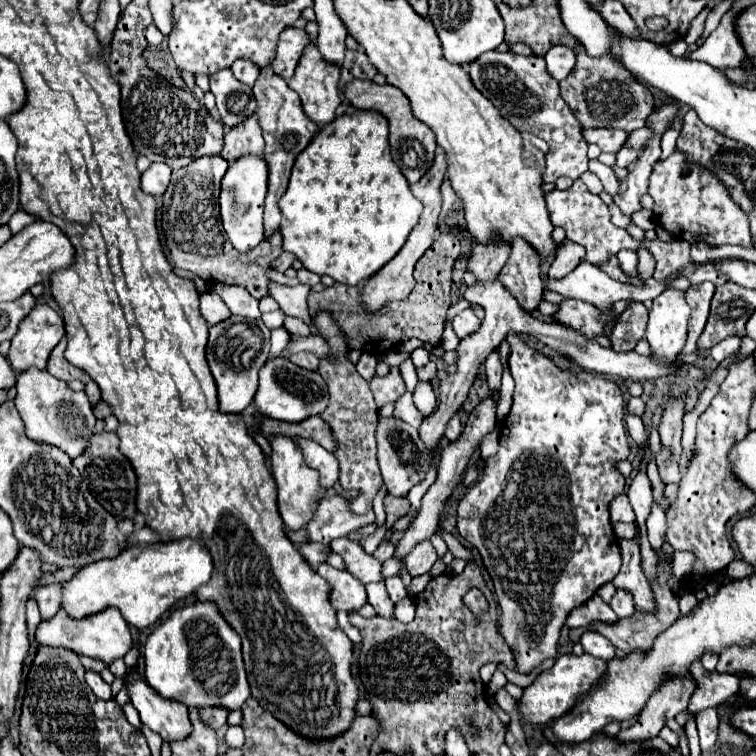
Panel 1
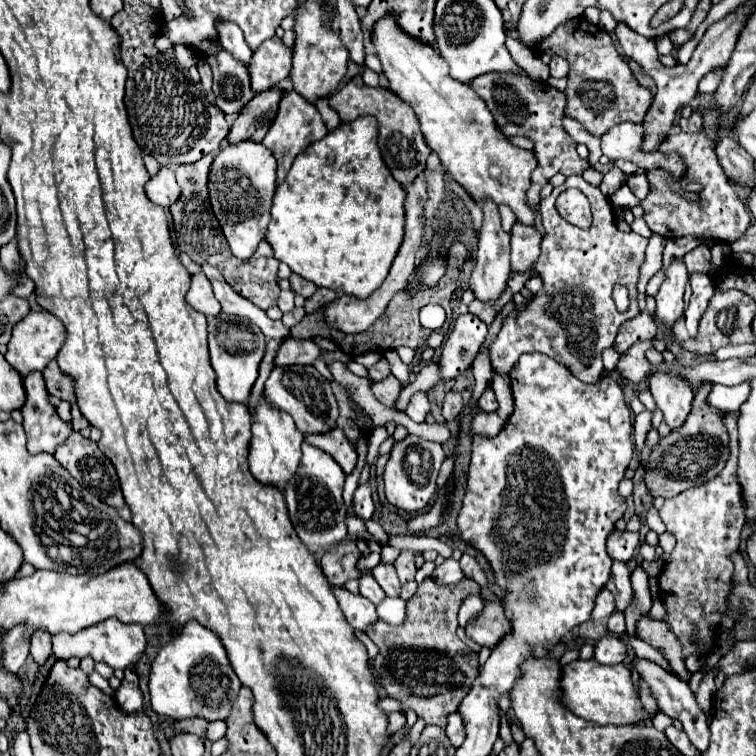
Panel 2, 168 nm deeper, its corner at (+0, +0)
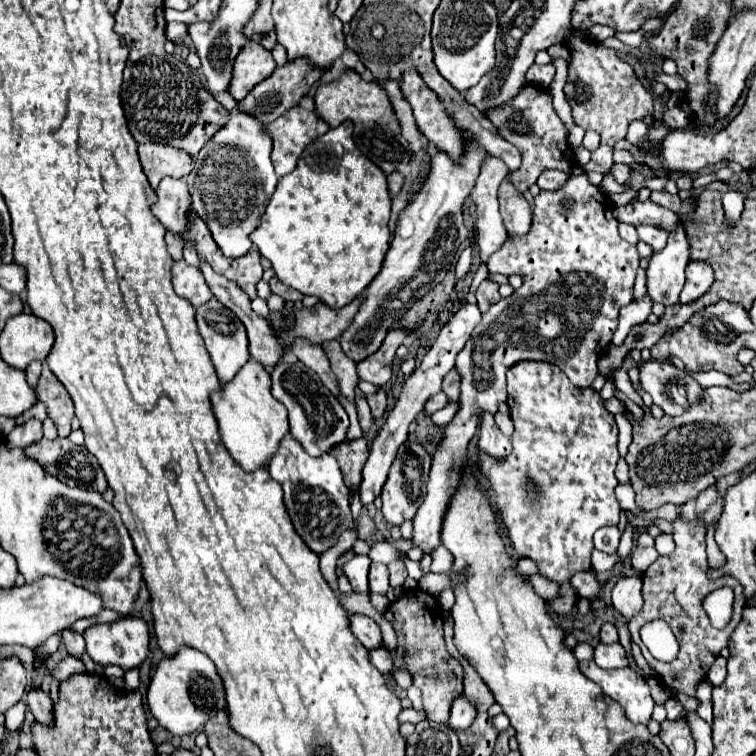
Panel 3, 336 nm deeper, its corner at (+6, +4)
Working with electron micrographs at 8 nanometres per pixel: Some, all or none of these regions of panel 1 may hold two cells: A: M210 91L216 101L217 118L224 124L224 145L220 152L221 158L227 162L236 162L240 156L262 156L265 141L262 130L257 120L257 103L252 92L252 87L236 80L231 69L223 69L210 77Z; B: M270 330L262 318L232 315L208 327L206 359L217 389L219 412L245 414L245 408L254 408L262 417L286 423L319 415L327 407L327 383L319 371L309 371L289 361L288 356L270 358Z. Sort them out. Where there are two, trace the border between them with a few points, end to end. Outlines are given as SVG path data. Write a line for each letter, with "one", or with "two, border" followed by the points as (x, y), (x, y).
A: two, border (255, 114), (253, 113), (242, 122), (225, 130)
B: two, border (269, 357), (258, 370), (258, 387), (253, 396), (251, 407)

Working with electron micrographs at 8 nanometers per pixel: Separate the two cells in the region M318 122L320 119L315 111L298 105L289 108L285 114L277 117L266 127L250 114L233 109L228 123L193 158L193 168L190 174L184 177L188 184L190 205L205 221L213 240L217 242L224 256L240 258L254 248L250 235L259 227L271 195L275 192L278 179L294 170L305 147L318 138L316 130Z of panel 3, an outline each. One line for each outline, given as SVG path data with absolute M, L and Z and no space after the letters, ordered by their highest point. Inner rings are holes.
M294 105L266 126L272 141L271 161L278 179L292 172L305 147L318 138L319 116Z
M233 109L228 123L201 148L201 151L193 158L193 168L190 174L184 177L188 184L192 210L196 210L197 215L205 221L213 240L217 242L224 256L240 258L254 248L250 235L259 227L267 204L278 183L271 154L272 141L265 125L260 124L250 114Z

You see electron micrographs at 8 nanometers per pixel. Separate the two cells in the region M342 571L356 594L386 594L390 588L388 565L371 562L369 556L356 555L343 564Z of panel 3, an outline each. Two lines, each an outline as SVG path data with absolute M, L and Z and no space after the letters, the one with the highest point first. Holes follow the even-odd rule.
M356 555L352 560L343 564L342 571L349 579L354 593L370 595L368 573L371 564L369 556L366 555Z
M372 562L369 567L368 578L370 593L386 594L389 590L388 565Z

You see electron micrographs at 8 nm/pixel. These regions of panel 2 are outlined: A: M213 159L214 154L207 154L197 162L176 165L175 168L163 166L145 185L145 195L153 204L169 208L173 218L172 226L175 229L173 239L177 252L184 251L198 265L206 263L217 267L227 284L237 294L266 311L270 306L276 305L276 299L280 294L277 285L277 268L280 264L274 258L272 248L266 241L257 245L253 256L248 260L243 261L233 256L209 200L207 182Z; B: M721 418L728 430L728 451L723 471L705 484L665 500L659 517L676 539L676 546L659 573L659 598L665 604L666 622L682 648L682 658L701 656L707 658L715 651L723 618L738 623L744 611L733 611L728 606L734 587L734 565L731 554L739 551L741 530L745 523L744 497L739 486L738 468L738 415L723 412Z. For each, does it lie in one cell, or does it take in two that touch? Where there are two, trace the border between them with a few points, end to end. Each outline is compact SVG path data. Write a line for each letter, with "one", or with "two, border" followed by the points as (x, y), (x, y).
A: two, border (174, 168), (173, 173), (181, 191), (178, 200), (168, 207)
B: one

